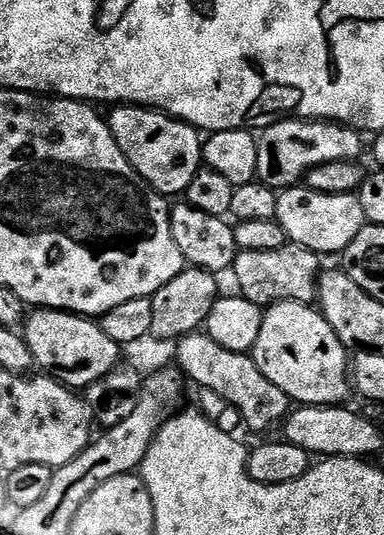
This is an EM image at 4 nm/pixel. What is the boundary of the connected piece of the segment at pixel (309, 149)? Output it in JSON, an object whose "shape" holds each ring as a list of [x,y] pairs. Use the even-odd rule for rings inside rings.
{"shape":[[[283,119],[273,123],[257,135],[259,165],[256,182],[278,193],[287,187],[296,187],[311,169],[319,165],[360,160],[361,139],[362,132],[356,127],[324,119]]]}

